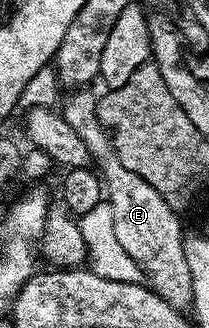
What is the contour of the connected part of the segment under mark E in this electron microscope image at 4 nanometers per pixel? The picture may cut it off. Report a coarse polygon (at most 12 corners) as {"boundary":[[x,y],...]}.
{"boundary":[[98,93],[59,111],[87,142],[119,246],[163,302],[192,309],[182,217],[124,168]]}

